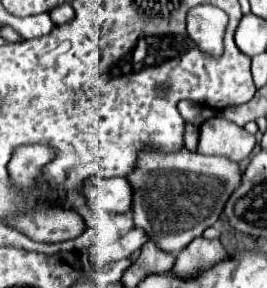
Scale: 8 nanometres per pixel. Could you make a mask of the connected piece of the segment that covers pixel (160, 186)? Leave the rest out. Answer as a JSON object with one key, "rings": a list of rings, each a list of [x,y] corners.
{"rings":[[[183,146],[169,154],[141,150],[135,168],[125,178],[133,188],[131,216],[135,226],[143,228],[161,250],[179,254],[193,238],[217,222],[227,198],[241,182],[241,172],[237,162],[221,156],[203,156]]]}

